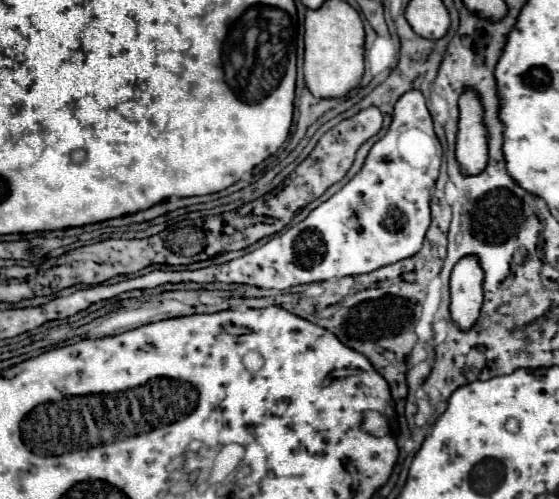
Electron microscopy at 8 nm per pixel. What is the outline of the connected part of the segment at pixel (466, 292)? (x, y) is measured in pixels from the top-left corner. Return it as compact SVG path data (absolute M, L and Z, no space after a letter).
M464 256L450 276L450 318L460 330L470 330L482 308L484 272L476 256Z

